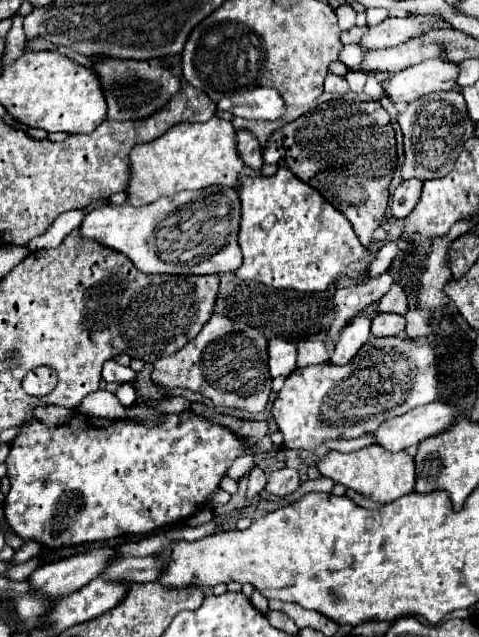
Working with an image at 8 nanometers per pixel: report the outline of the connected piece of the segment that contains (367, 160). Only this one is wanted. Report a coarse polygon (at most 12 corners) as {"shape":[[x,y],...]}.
{"shape":[[327,102],[275,130],[287,166],[369,248],[389,206],[395,132],[379,102]]}

